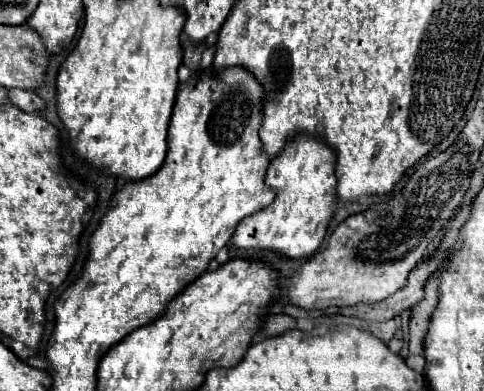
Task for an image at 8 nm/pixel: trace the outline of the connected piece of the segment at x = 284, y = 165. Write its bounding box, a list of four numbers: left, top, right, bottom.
[230,135,336,259]

